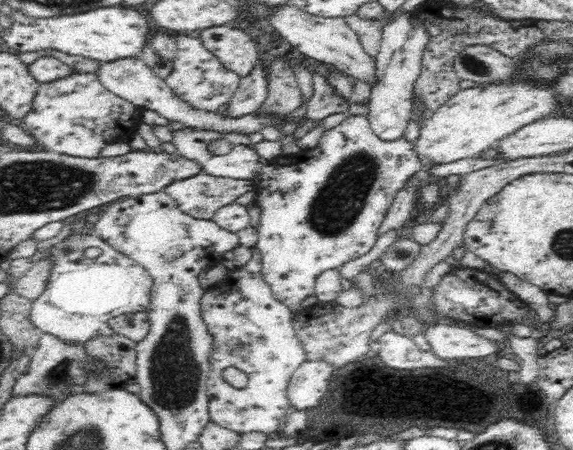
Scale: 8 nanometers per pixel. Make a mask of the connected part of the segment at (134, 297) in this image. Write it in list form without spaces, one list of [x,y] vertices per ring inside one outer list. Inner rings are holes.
[[[77,230],[63,239],[58,244],[55,244],[48,250],[45,256],[51,257],[52,267],[48,276],[44,291],[32,302],[30,310],[31,323],[40,333],[52,334],[60,338],[63,342],[69,344],[85,345],[91,338],[95,336],[113,336],[116,334],[109,327],[108,321],[115,319],[129,312],[146,312],[148,311],[151,289],[152,276],[139,263],[121,252],[118,252],[113,246],[110,246],[103,239],[95,235],[91,230],[88,233],[79,233]],[[87,248],[99,248],[102,251],[101,256],[93,260],[83,257],[83,252]]]

